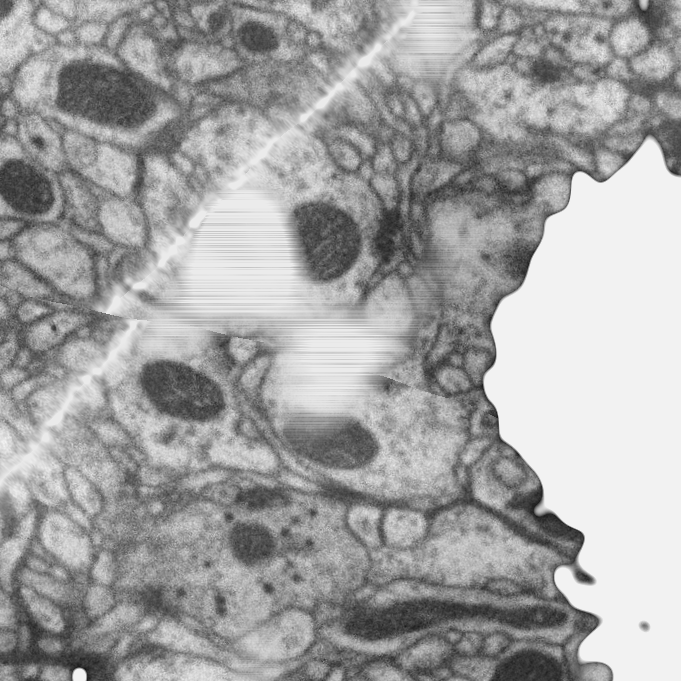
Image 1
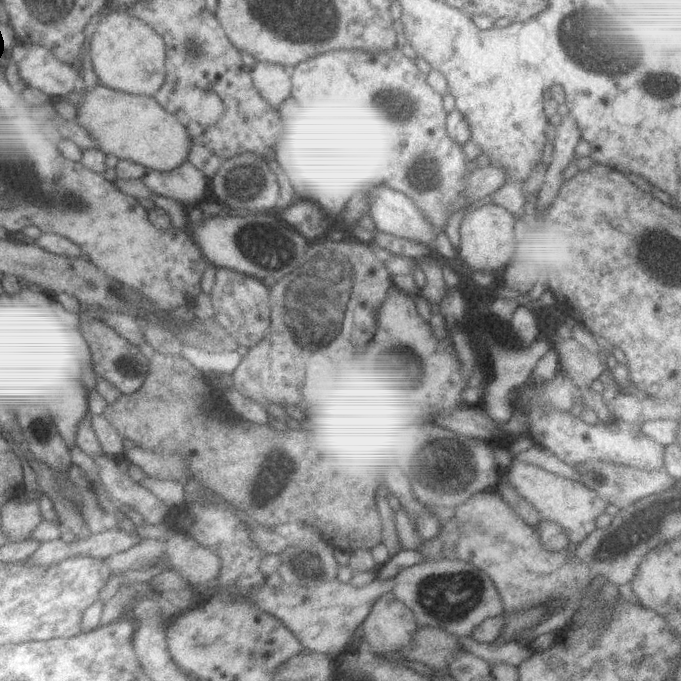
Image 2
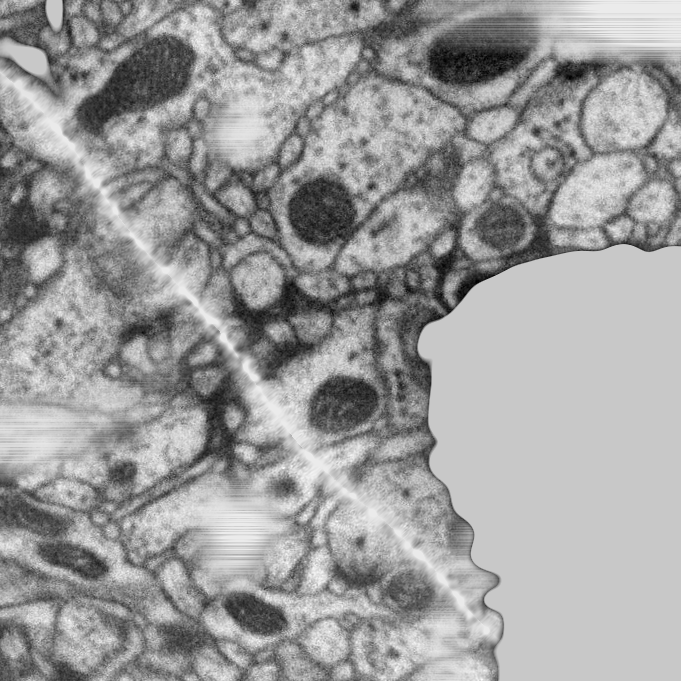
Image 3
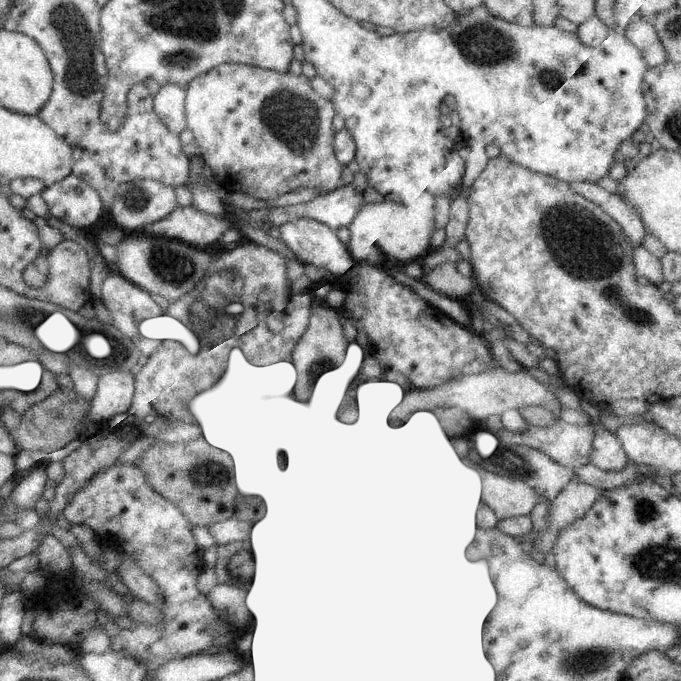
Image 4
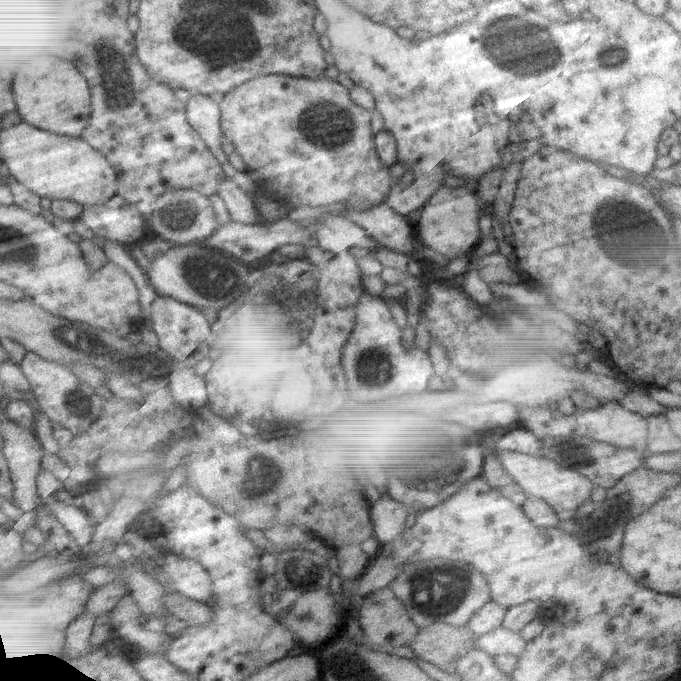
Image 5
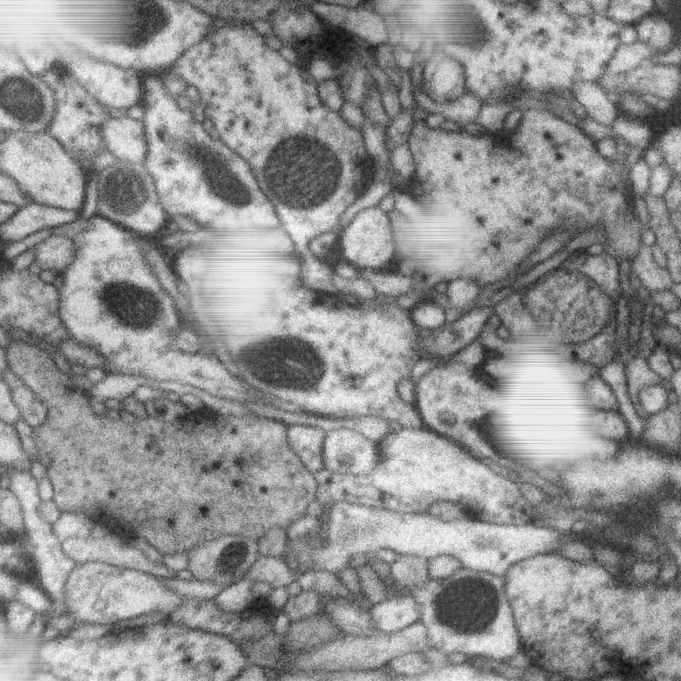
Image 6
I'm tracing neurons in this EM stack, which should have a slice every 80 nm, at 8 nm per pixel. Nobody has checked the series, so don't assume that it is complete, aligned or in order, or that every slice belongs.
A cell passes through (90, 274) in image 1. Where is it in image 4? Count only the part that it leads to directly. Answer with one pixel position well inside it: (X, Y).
(19, 146)

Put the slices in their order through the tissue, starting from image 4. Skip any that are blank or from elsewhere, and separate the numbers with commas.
4, 5, 2, 3, 6, 1

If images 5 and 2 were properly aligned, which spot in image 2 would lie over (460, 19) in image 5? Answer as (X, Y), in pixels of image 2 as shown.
(539, 10)

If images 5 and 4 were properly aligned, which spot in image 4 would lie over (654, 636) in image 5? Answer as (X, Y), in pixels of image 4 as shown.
(584, 650)

